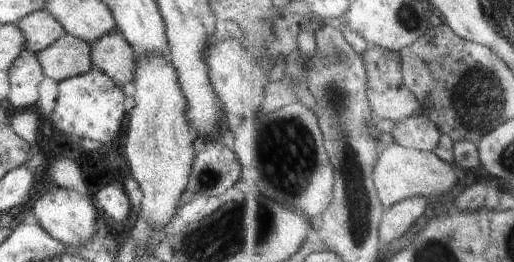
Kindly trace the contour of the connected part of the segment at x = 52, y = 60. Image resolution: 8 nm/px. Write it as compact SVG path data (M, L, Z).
M71 34L61 36L55 44L36 54L45 77L56 83L87 74L92 69L91 48L88 42Z

